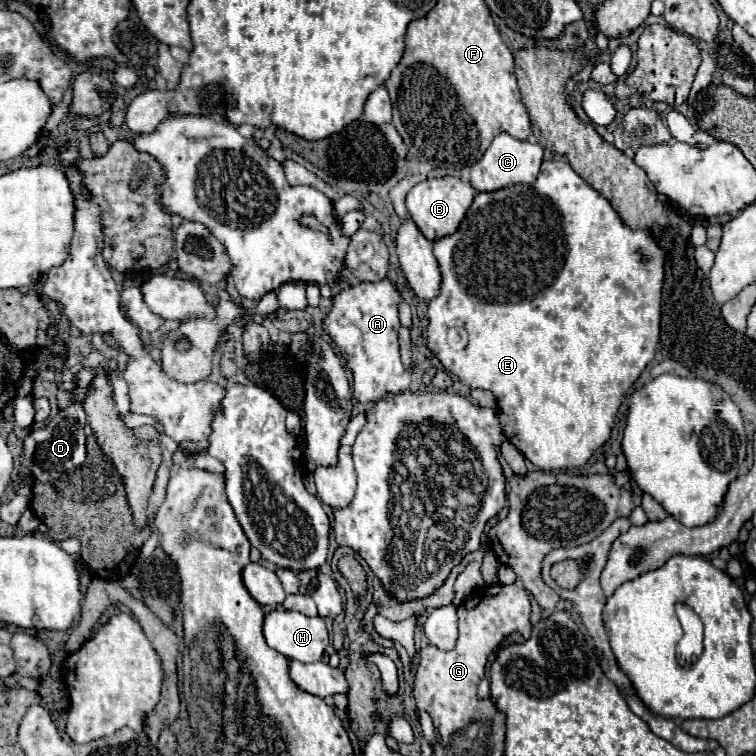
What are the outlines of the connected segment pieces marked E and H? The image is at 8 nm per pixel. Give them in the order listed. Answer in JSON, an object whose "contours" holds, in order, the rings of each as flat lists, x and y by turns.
{"contours":[[[544,161,540,175,532,187,512,185,492,193,478,193,466,219,454,235,434,241,434,255,442,271,442,291,428,303,426,345,440,359,446,371,460,377,468,387,490,389,496,397,496,413,504,437,540,471,566,471,584,467,592,453,602,447,614,427,614,417,622,405,626,391,636,383,640,373,652,363,660,337,660,295,664,281,664,251,648,235,648,231,628,229,610,203,594,191,568,163]],[[276,609,266,615,264,619,264,639,266,643,282,653,288,659,296,659,302,663,312,663,320,661,326,647,328,647,328,629,322,617,306,617,296,611,286,611,286,609]]]}

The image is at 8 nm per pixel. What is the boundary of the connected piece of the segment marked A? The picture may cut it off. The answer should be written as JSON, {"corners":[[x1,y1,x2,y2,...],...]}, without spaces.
{"corners":[[384,279,380,283,360,283,348,291,338,293,332,299,332,311,324,317,324,331,340,347,340,351,344,353,344,357,352,369,352,375,354,375,352,393,360,403,378,401,386,393,400,393,400,391,408,389,408,385,410,385,410,373,404,367,404,363,400,359,400,351,398,351,398,327,400,327,398,303,400,301,402,301,402,297,396,291,396,287,390,283,390,279]]}

